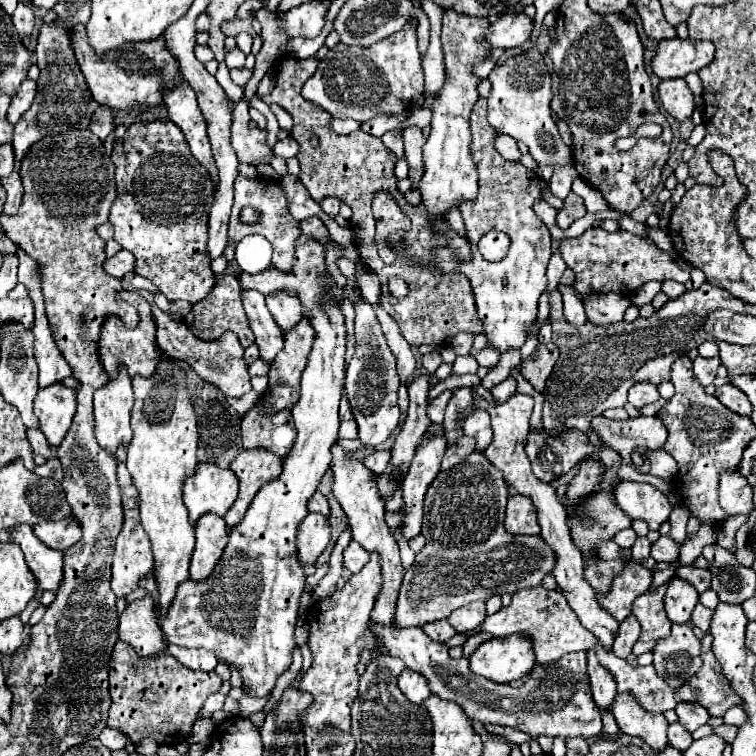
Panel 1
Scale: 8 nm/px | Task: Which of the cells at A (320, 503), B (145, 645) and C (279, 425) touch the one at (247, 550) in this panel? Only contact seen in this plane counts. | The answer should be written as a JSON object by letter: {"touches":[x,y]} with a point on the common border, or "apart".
{"A":{"touches":[308,500]},"B":{"touches":[155,616]},"C":{"touches":[296,433]}}

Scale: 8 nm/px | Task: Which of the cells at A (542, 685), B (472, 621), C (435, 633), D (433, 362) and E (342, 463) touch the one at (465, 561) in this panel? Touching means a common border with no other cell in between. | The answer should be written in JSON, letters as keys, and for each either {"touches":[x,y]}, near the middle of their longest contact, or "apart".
{"A":{"touches":[406,627]},"B":{"touches":[463,605]},"C":{"touches":[433,621]},"D":"apart","E":{"touches":[397,597]}}

